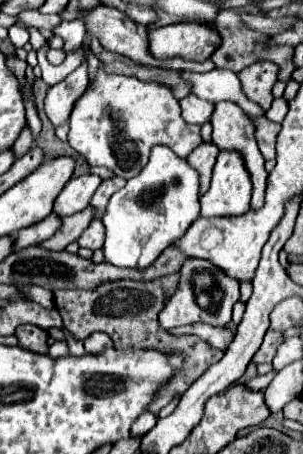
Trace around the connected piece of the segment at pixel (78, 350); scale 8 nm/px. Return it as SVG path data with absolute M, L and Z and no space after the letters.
M66 328L63 329L63 332L66 336L66 342L70 353L77 357L84 355L84 353L86 353L86 350L84 348L83 342L74 339Z

